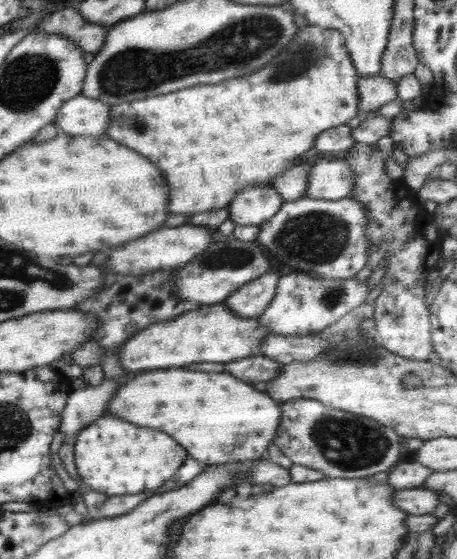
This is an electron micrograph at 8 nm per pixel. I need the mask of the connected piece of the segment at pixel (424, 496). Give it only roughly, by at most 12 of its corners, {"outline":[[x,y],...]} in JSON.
{"outline":[[396,490],[392,505],[410,515],[430,514],[441,503],[434,490]]}

